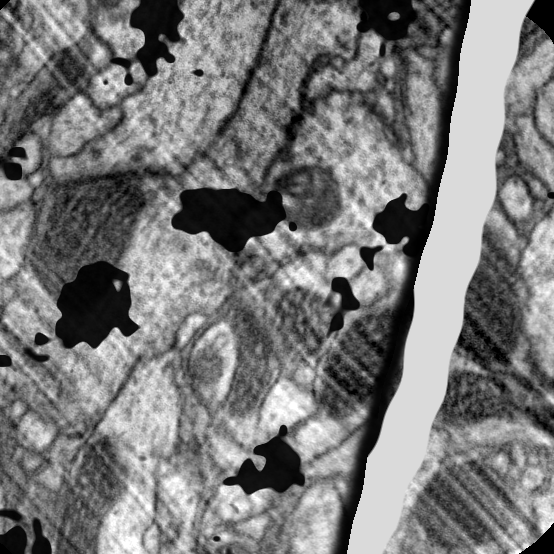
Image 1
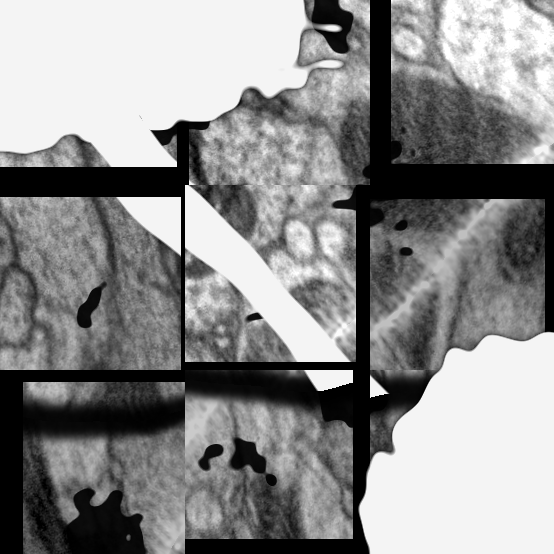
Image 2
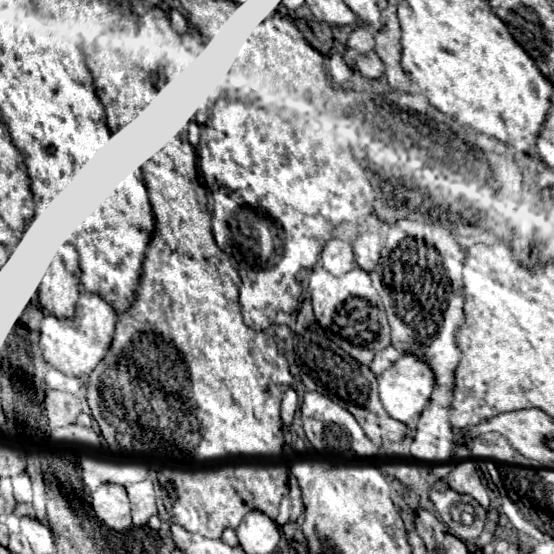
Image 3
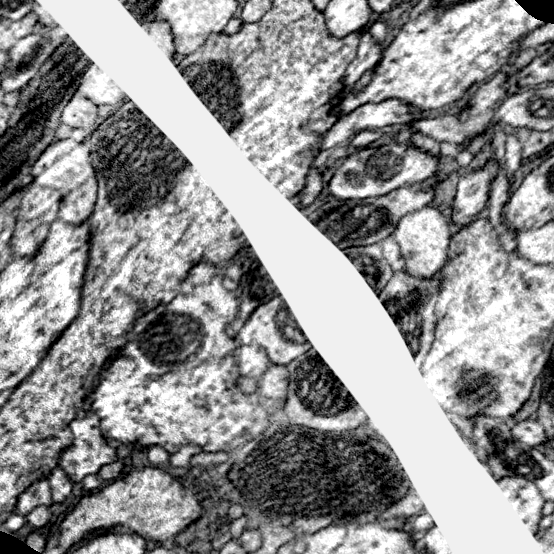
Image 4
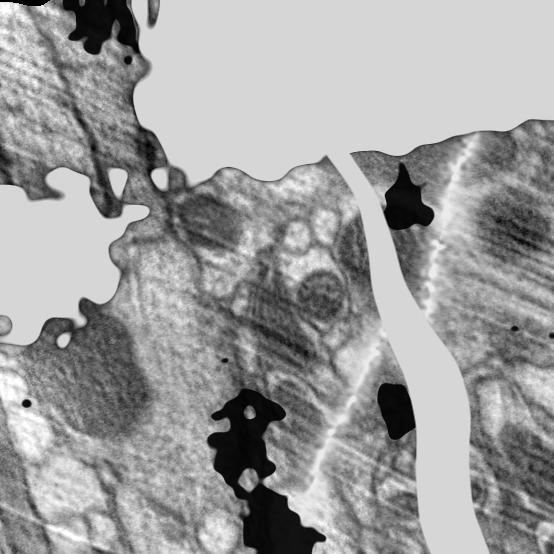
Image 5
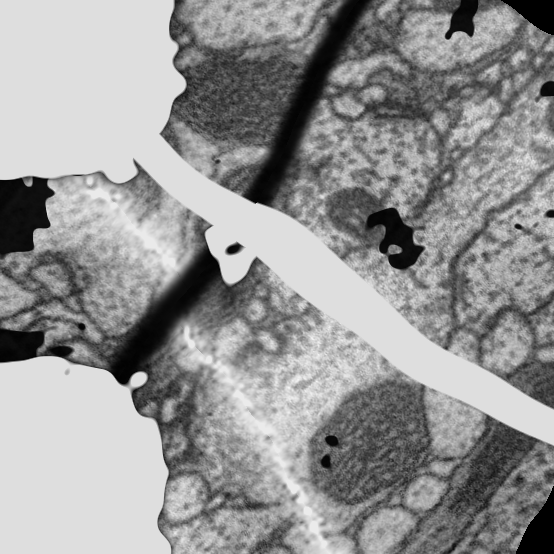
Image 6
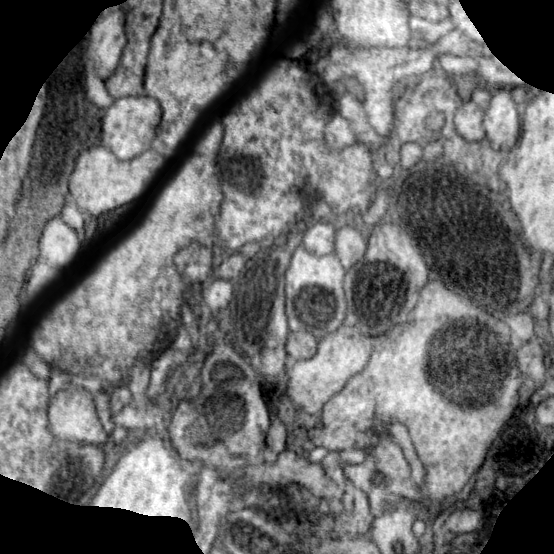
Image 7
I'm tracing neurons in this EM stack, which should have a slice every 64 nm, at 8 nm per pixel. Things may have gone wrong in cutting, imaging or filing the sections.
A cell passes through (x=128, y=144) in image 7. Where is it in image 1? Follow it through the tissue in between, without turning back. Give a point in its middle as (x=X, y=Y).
(x=114, y=82)

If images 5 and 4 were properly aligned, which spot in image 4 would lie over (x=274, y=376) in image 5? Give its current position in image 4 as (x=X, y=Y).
(x=340, y=187)

